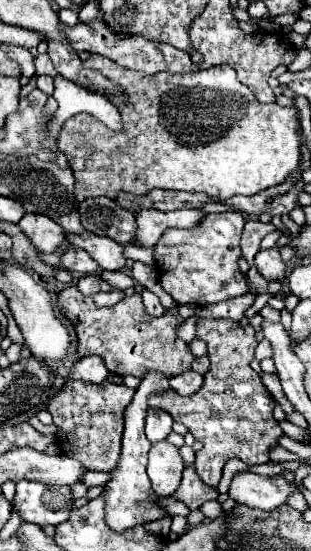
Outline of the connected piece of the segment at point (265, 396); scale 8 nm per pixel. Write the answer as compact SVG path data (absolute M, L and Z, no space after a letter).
M196 317L196 339L206 341L210 359L210 369L204 375L204 385L200 391L190 397L182 397L168 389L164 393L150 395L148 405L168 411L174 421L186 425L194 439L204 445L196 453L194 467L206 485L216 487L222 479L226 459L236 457L246 465L268 463L268 451L278 445L276 439L282 435L282 429L272 417L274 399L262 385L260 375L250 367L258 344L256 337L246 335L244 329L240 329L232 319Z

